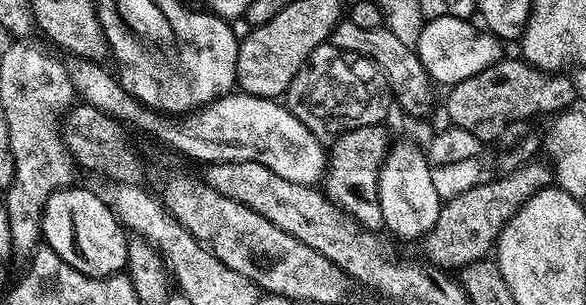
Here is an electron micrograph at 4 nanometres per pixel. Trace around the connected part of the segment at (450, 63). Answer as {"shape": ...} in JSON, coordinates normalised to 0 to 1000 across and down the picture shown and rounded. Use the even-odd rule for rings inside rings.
{"shape":[[[747,56],[729,66],[717,92],[717,118],[710,128],[706,164],[720,200],[727,239],[739,275],[770,279],[795,266],[795,252],[809,252],[809,239],[823,239],[836,213],[843,213],[857,187],[855,131],[838,102],[811,89],[811,72],[782,56]]]}

